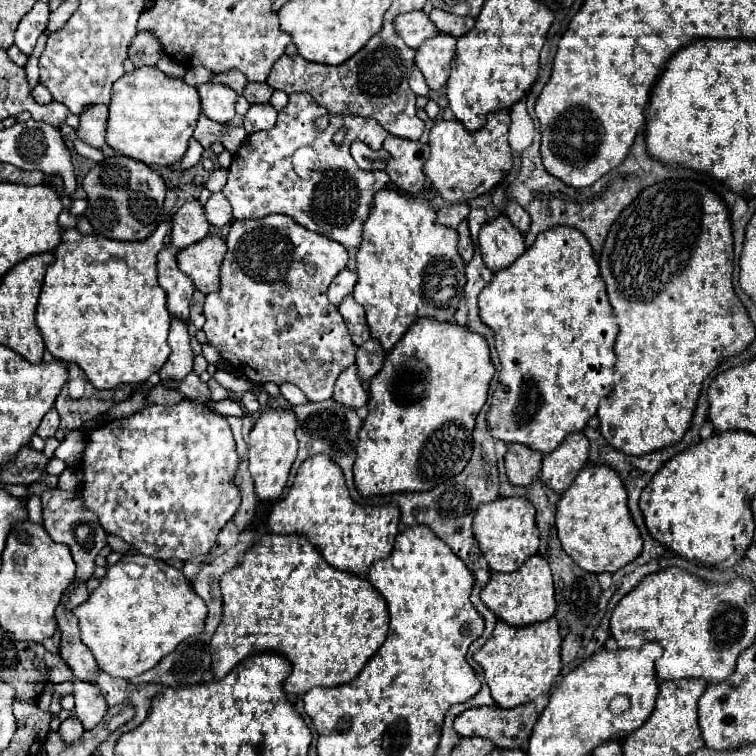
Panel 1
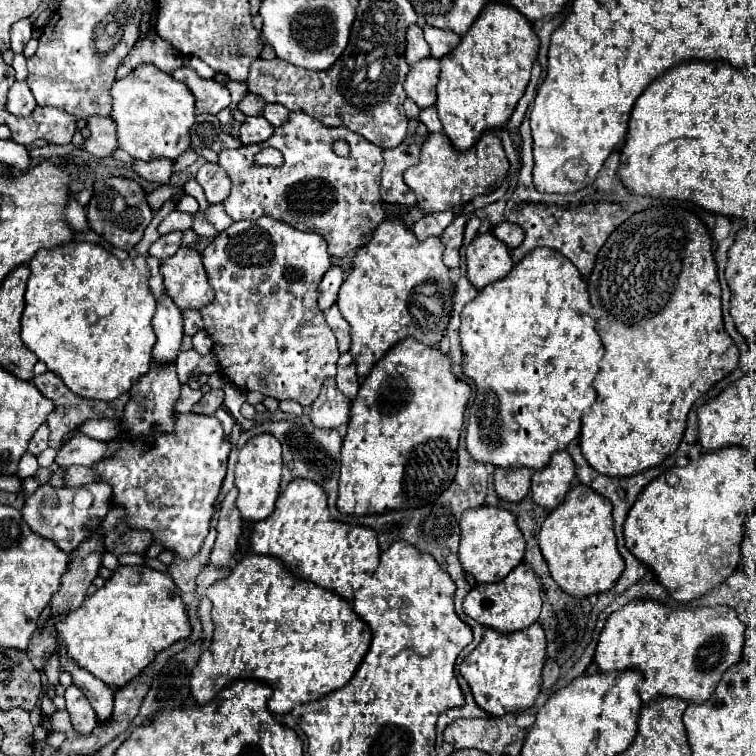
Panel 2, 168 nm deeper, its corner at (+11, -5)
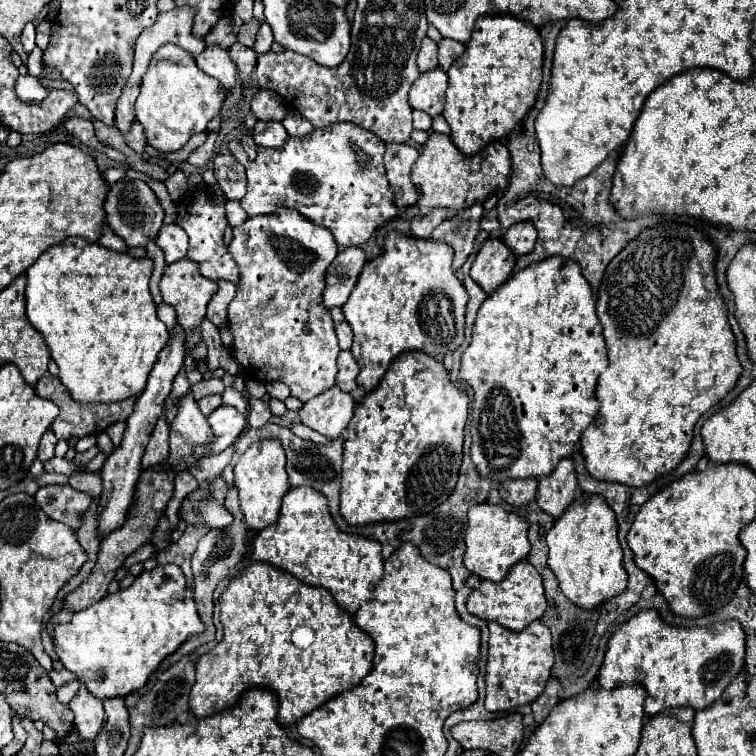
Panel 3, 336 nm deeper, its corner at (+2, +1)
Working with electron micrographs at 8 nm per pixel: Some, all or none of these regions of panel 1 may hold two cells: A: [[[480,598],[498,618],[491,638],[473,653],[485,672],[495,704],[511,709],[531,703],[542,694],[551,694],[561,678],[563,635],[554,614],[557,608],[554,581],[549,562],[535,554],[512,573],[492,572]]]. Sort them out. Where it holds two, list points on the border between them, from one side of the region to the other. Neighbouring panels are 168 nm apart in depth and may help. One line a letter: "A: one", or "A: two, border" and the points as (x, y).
A: two, border (553, 617), (523, 626), (514, 626), (504, 620), (498, 620)

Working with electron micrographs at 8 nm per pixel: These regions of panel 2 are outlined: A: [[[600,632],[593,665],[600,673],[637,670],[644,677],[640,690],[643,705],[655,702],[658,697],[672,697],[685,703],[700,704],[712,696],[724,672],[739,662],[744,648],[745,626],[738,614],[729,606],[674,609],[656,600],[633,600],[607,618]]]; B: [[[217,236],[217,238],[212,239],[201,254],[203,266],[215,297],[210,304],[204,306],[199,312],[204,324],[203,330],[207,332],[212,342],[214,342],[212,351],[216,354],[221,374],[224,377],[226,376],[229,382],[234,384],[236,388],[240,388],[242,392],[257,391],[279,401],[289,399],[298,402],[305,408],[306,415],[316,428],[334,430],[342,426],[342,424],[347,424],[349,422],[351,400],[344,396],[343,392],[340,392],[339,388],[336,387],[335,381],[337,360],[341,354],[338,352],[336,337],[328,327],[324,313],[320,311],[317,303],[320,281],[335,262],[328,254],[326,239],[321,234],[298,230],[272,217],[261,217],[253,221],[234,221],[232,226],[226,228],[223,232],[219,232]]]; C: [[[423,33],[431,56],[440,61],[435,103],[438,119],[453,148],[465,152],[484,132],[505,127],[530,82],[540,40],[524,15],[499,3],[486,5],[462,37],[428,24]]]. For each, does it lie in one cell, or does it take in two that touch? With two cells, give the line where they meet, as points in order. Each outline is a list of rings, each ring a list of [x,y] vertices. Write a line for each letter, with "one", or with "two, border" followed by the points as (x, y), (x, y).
A: one
B: two, border (334, 378), (328, 377), (321, 384), (319, 393), (305, 409)
C: two, border (461, 37), (456, 46), (439, 59)

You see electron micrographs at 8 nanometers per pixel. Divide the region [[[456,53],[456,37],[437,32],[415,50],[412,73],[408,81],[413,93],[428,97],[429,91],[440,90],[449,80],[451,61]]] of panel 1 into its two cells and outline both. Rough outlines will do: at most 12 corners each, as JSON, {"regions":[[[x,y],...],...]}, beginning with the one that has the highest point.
{"regions":[[[437,32],[415,50],[429,90],[449,80],[456,37]],[[417,64],[408,81],[413,93],[428,97],[429,86]]]}

